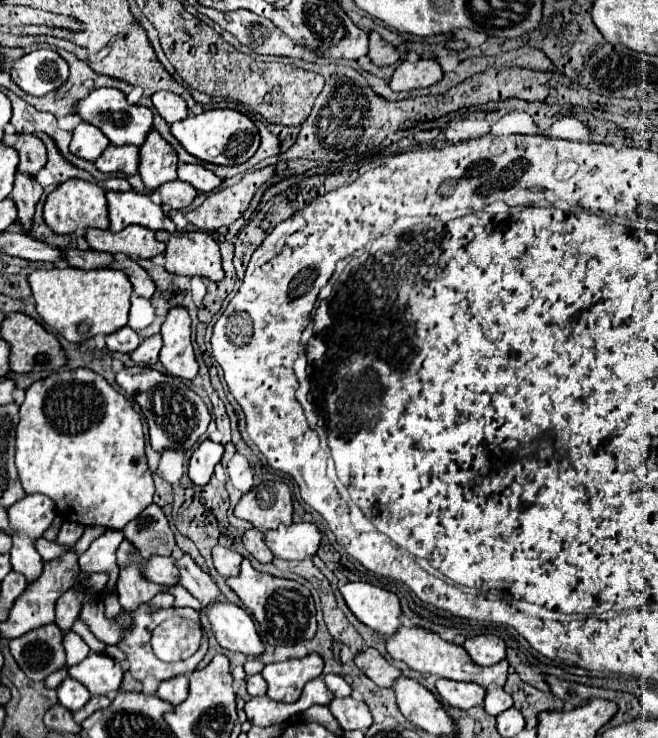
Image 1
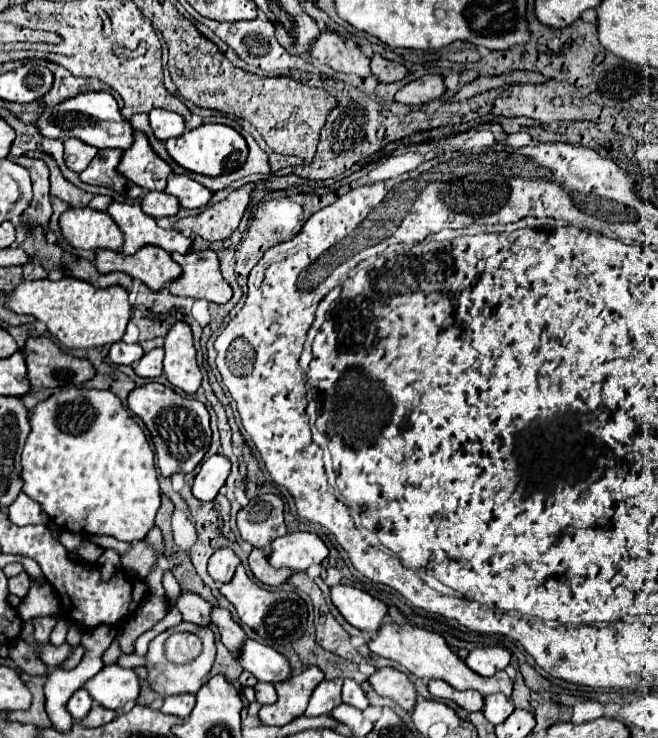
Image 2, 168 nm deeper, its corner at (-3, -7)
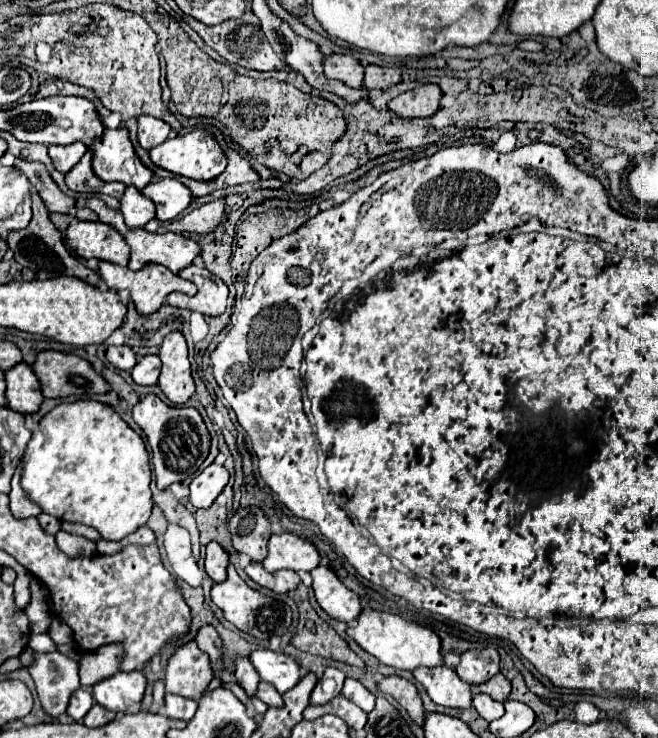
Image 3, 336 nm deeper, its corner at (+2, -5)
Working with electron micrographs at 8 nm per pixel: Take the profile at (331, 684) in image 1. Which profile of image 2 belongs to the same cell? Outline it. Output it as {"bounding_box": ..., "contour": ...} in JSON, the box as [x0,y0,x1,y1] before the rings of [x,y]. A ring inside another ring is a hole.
{"bounding_box":[343,678,369,710],"contour":[[[349,678],[343,684],[343,702],[351,704],[359,710],[365,710],[369,706],[369,700],[367,700],[365,692],[361,690],[361,686],[355,680],[349,680]]]}

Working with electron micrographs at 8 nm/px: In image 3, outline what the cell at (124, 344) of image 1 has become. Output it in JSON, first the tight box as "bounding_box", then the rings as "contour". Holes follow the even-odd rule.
{"bounding_box":[106,346,136,370],"contour":[[[108,346],[106,360],[120,370],[132,370],[136,364],[136,352],[130,346]]]}

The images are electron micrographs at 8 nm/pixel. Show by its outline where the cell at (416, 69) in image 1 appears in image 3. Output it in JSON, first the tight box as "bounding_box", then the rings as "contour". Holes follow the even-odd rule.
{"bounding_box":[388,84,440,118],"contour":[[[422,84],[388,102],[388,108],[404,118],[432,116],[440,108],[440,88],[436,84]]]}

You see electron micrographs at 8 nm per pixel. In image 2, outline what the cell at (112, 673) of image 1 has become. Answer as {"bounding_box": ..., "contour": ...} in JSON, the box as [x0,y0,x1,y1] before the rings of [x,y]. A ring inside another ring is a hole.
{"bounding_box":[85,664,141,710],"contour":[[[119,664],[105,666],[97,676],[93,676],[85,690],[95,702],[109,710],[121,710],[129,700],[137,700],[141,692],[139,678],[133,670],[121,668]]]}

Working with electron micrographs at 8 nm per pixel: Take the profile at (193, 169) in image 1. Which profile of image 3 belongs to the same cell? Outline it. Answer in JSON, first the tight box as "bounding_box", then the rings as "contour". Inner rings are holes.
{"bounding_box":[142,178,192,222],"contour":[[[154,178],[142,192],[156,204],[156,218],[162,222],[174,220],[192,202],[192,192],[176,178]]]}

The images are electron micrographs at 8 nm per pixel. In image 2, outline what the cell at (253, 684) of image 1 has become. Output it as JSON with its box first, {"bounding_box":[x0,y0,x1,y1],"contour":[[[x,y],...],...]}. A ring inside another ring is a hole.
{"bounding_box":[255,682,277,704],"contour":[[[259,682],[255,686],[255,696],[257,696],[257,702],[259,704],[273,704],[273,702],[277,702],[277,692],[275,692],[273,684]]]}

